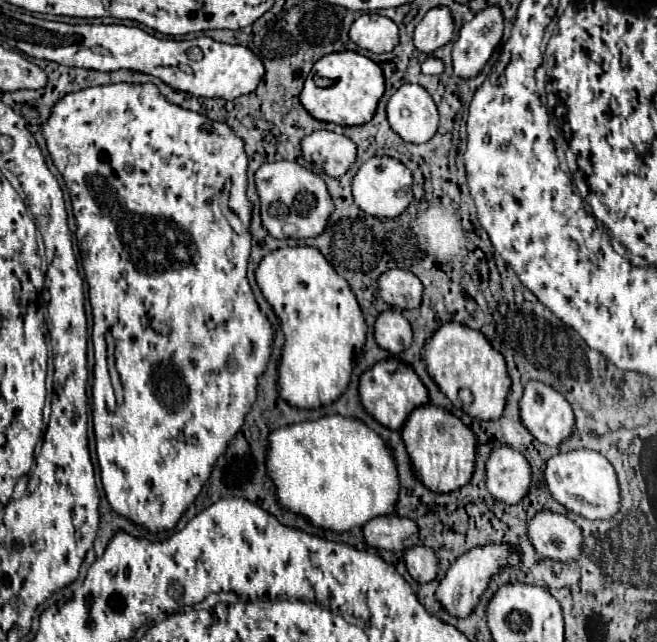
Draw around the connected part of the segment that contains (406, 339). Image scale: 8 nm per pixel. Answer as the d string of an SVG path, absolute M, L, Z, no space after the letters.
M401 310L383 312L375 322L375 340L381 348L401 354L411 346L413 332L409 320L401 314Z

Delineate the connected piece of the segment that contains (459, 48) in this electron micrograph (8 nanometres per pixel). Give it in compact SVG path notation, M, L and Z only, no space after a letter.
M487 6L483 8L481 12L475 14L475 18L467 24L463 24L463 28L459 30L459 36L453 44L453 68L455 68L455 74L461 76L461 78L471 78L471 76L477 76L485 62L491 58L495 46L499 44L503 36L503 12L499 6Z

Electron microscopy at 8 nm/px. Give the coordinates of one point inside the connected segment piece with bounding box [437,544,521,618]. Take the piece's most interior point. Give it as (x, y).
(460, 590)

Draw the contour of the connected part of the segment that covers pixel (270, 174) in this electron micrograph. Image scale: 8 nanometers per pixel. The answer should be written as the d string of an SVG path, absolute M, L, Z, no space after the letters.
M281 160L281 162L263 164L255 174L255 184L261 198L261 220L265 230L273 238L319 236L325 230L331 212L335 210L333 198L321 174L297 162Z

